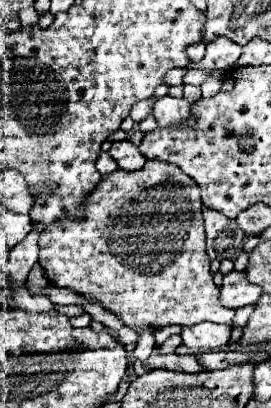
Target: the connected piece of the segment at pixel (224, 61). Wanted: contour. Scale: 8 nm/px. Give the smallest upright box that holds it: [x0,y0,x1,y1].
[188,36,242,70]

